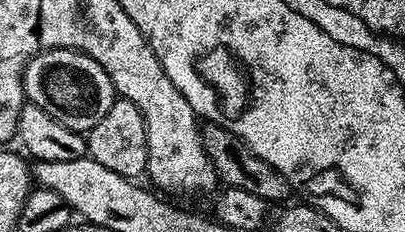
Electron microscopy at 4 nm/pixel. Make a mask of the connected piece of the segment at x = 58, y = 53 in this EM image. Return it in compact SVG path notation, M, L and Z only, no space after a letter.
M46 48L38 52L26 63L21 77L28 103L39 106L39 110L47 110L55 122L63 122L63 126L82 134L89 133L95 122L111 110L115 99L113 83L103 66L73 48Z

